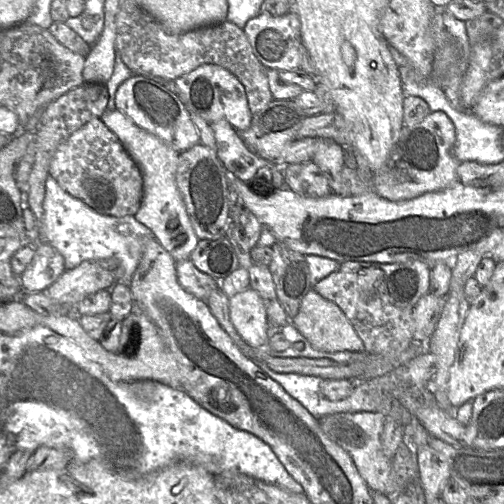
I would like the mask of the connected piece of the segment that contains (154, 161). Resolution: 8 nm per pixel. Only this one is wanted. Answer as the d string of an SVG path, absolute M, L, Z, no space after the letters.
M118 109L105 110L100 119L117 136L142 173L143 198L139 210L133 216L152 231L175 262L190 259L199 239L193 230L176 184L175 175L180 153L137 126Z

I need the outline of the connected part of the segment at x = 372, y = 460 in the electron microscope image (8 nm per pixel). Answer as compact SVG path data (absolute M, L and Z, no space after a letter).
M383 412L334 413L322 416L318 423L323 432L351 456L371 492L391 497L400 490L406 491L409 485L394 481L393 460L383 452L381 434L386 417Z

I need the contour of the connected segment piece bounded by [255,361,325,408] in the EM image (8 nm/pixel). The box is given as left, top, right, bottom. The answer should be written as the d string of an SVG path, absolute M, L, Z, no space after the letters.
M260 361L255 363L269 378L278 383L289 396L305 408L307 408L307 403L318 401L318 391L325 379L296 373L279 373Z

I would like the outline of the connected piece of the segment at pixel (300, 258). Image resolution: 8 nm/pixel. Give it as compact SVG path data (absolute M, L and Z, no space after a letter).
M276 241L271 248L273 256L268 269L277 299L287 316L287 324L291 324L302 299L311 290L308 265L303 254L289 249L281 242Z

